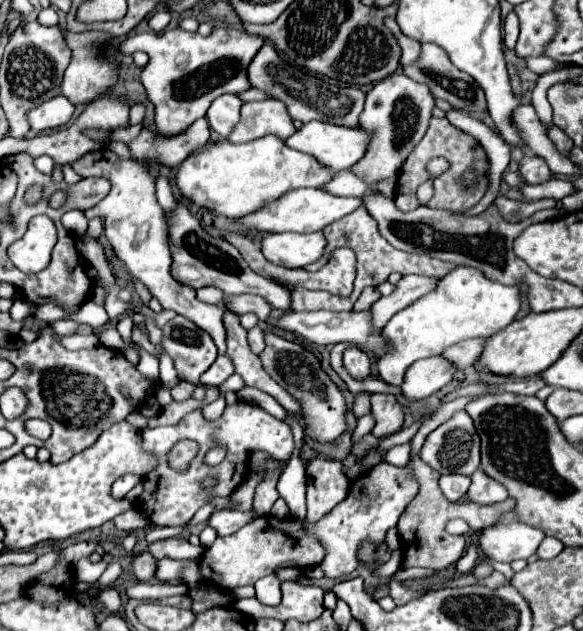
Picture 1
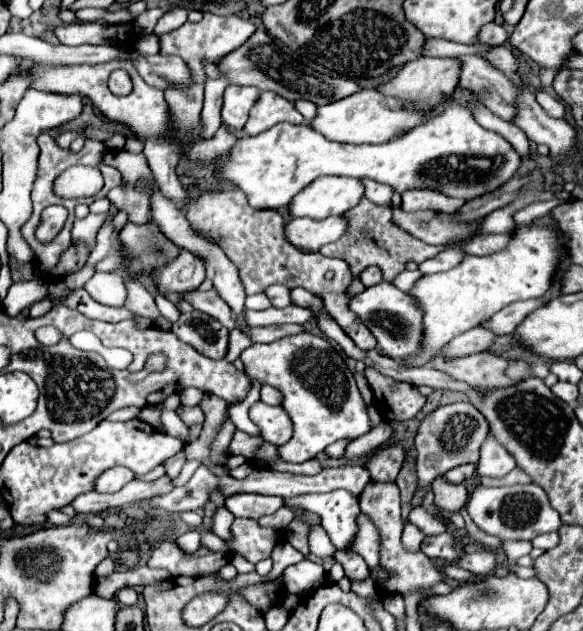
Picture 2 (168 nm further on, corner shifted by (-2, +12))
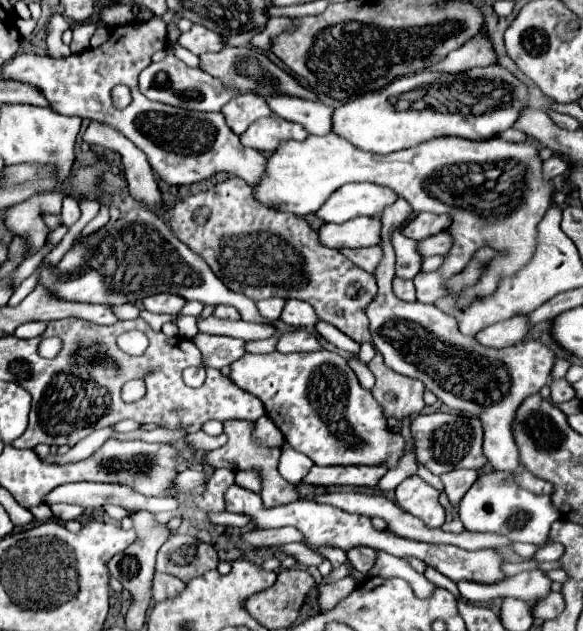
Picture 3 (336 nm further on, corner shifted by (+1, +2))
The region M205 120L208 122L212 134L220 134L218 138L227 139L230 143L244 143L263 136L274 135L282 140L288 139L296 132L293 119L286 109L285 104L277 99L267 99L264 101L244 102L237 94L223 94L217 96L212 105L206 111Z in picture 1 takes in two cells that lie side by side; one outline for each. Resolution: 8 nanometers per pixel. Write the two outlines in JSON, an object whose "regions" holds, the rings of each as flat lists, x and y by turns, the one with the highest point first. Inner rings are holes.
{"regions":[[[223,94,217,96,206,111,205,120,208,122,212,134,220,134,218,138,227,139,231,130,240,120,240,109,243,101,237,94]],[[277,99,242,103,240,120,231,130,230,143,244,143,263,136,274,135,282,140,296,132,293,119,285,104]]]}

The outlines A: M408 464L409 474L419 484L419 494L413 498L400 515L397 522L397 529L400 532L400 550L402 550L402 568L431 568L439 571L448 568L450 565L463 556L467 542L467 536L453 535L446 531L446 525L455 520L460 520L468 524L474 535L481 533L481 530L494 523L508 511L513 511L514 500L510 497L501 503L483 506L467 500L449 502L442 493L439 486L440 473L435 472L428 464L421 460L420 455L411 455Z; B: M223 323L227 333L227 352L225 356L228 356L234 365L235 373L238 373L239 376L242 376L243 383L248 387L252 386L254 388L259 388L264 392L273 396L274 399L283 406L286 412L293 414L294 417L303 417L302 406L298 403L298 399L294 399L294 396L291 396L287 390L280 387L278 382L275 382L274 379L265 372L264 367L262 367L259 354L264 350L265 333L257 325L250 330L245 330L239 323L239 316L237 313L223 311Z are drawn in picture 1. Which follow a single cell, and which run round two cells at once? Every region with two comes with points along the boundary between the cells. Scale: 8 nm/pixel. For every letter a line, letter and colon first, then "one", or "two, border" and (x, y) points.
A: one
B: two, border (247, 331), (247, 344), (258, 355)

